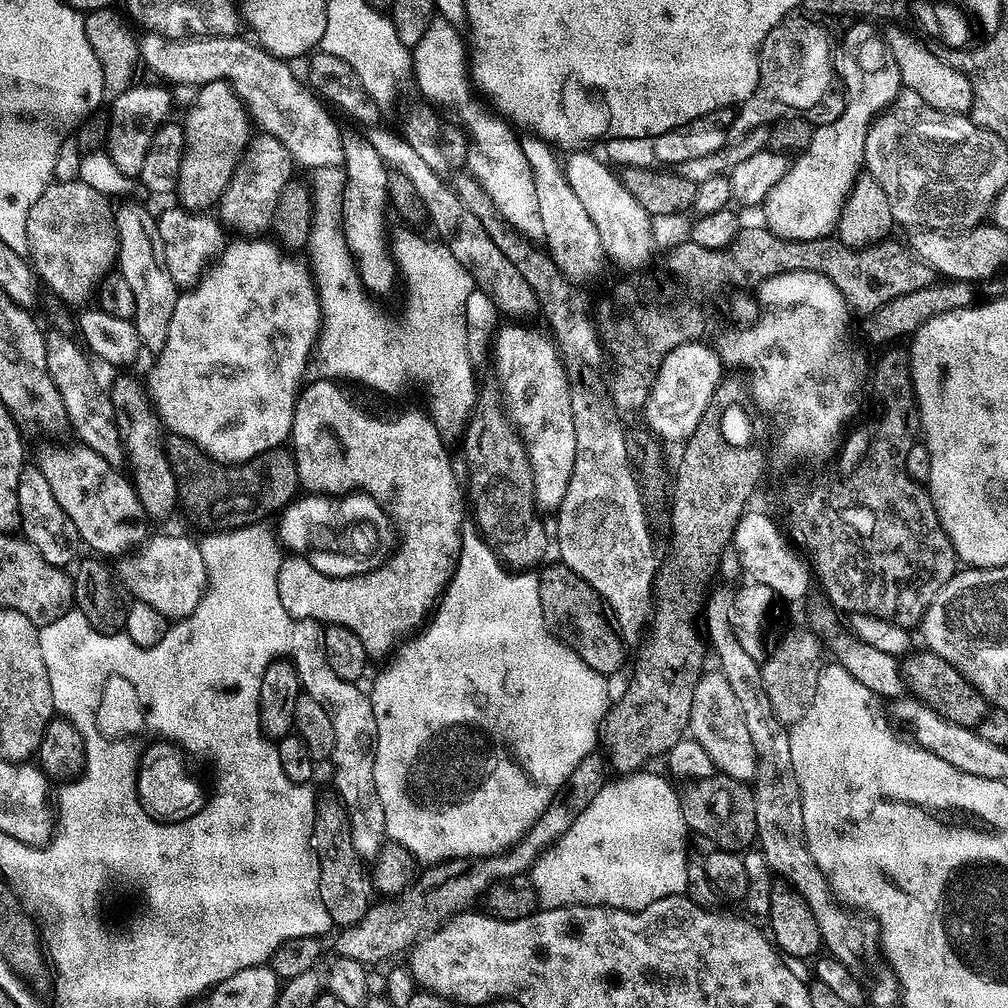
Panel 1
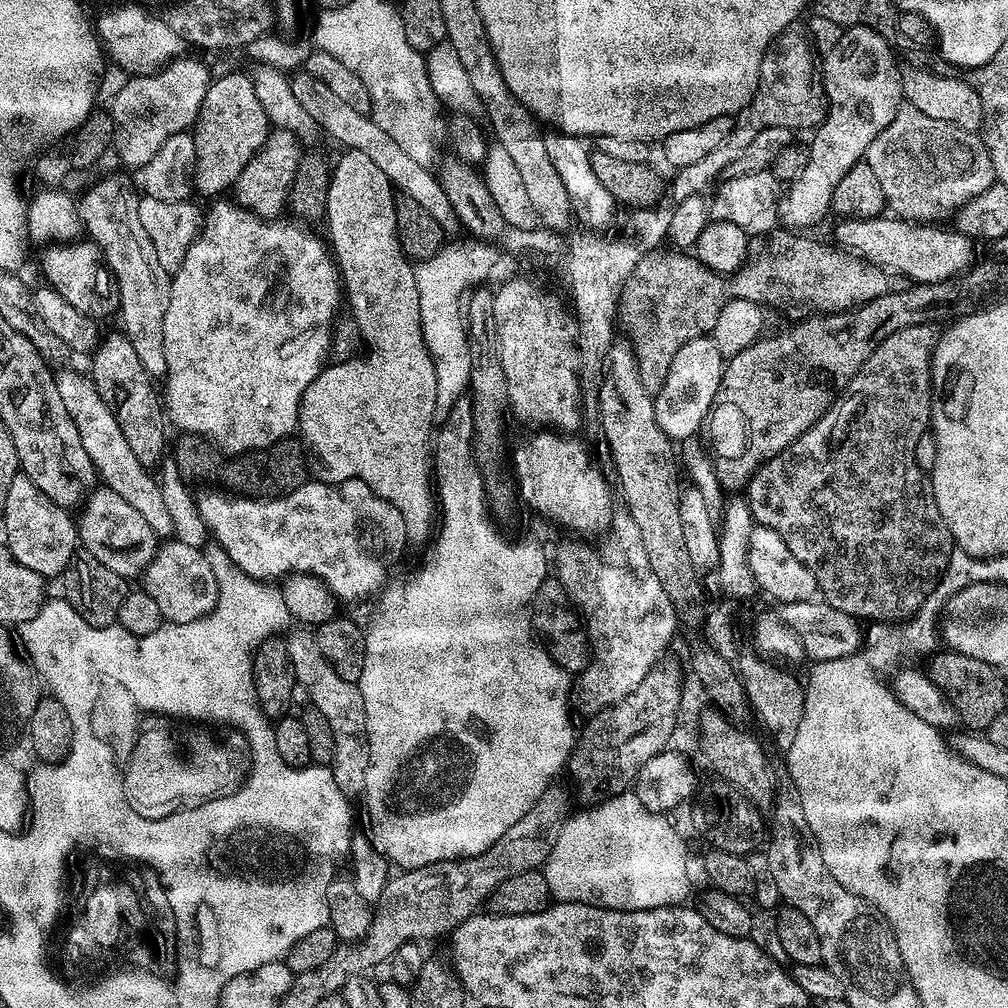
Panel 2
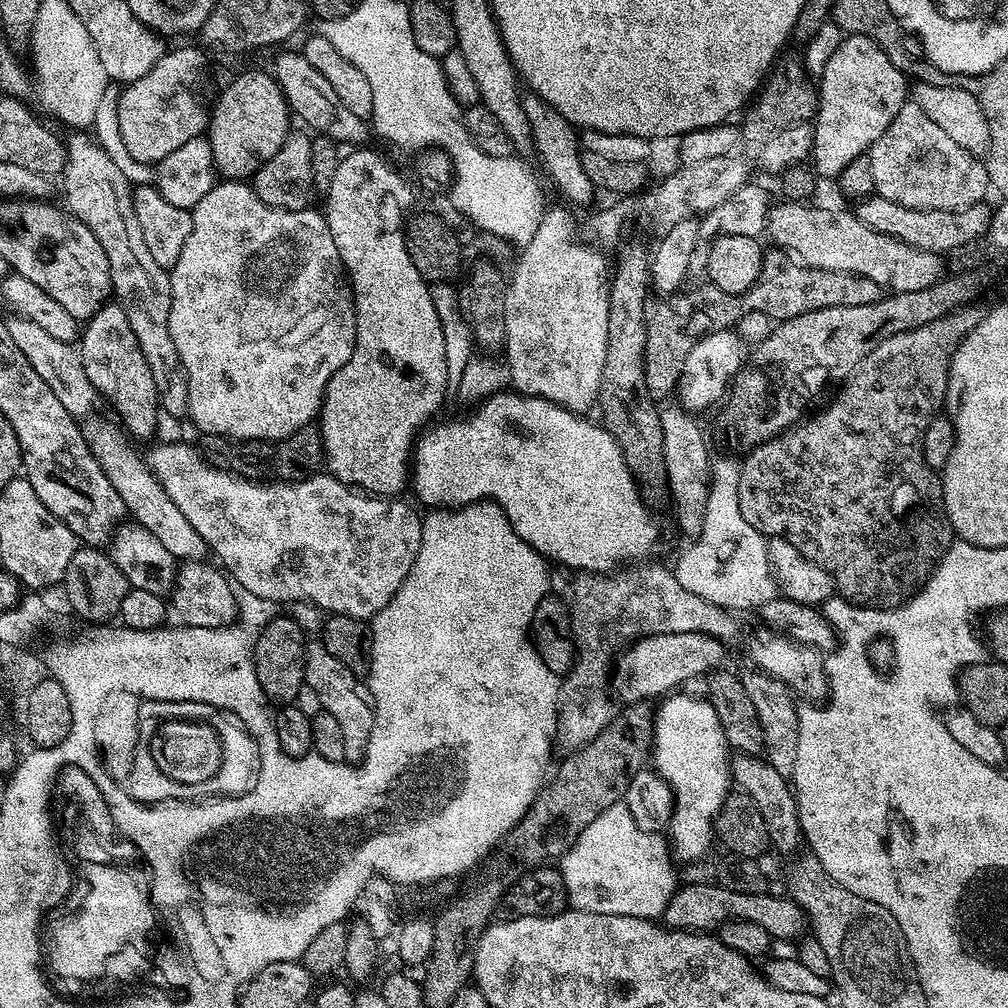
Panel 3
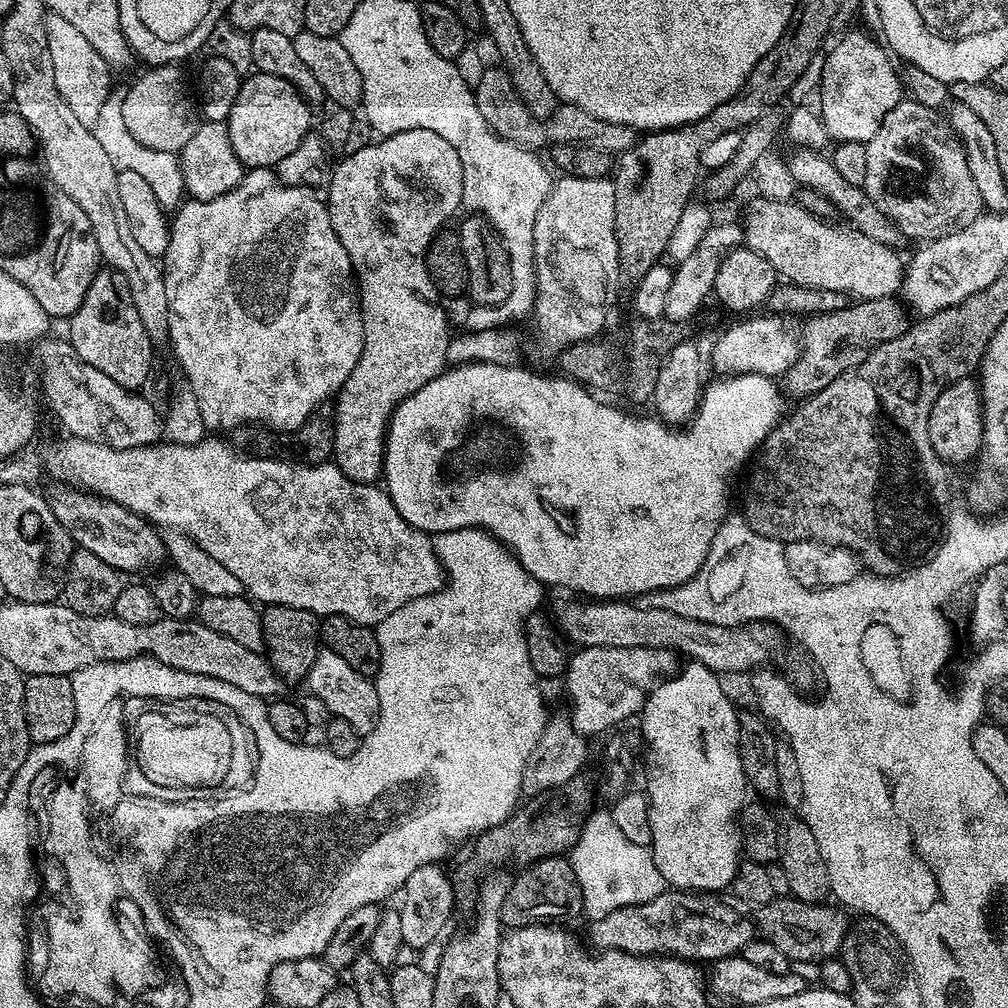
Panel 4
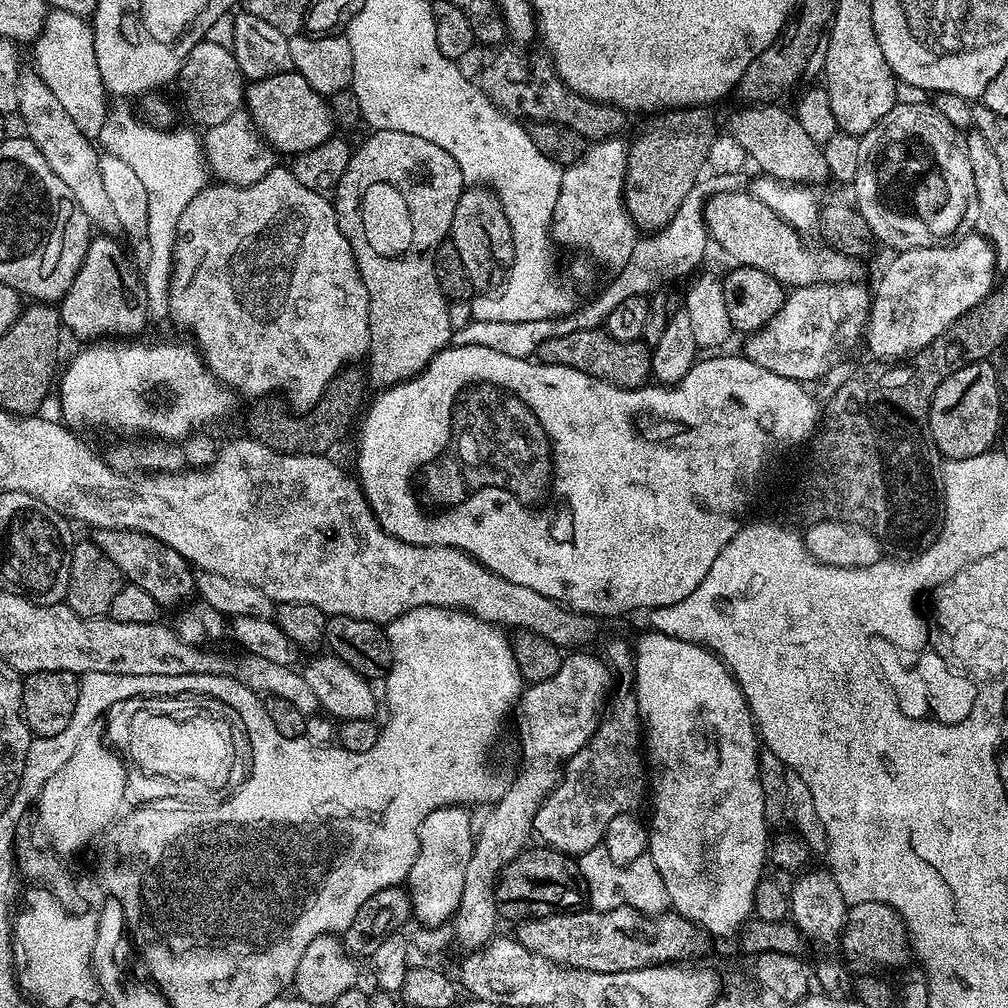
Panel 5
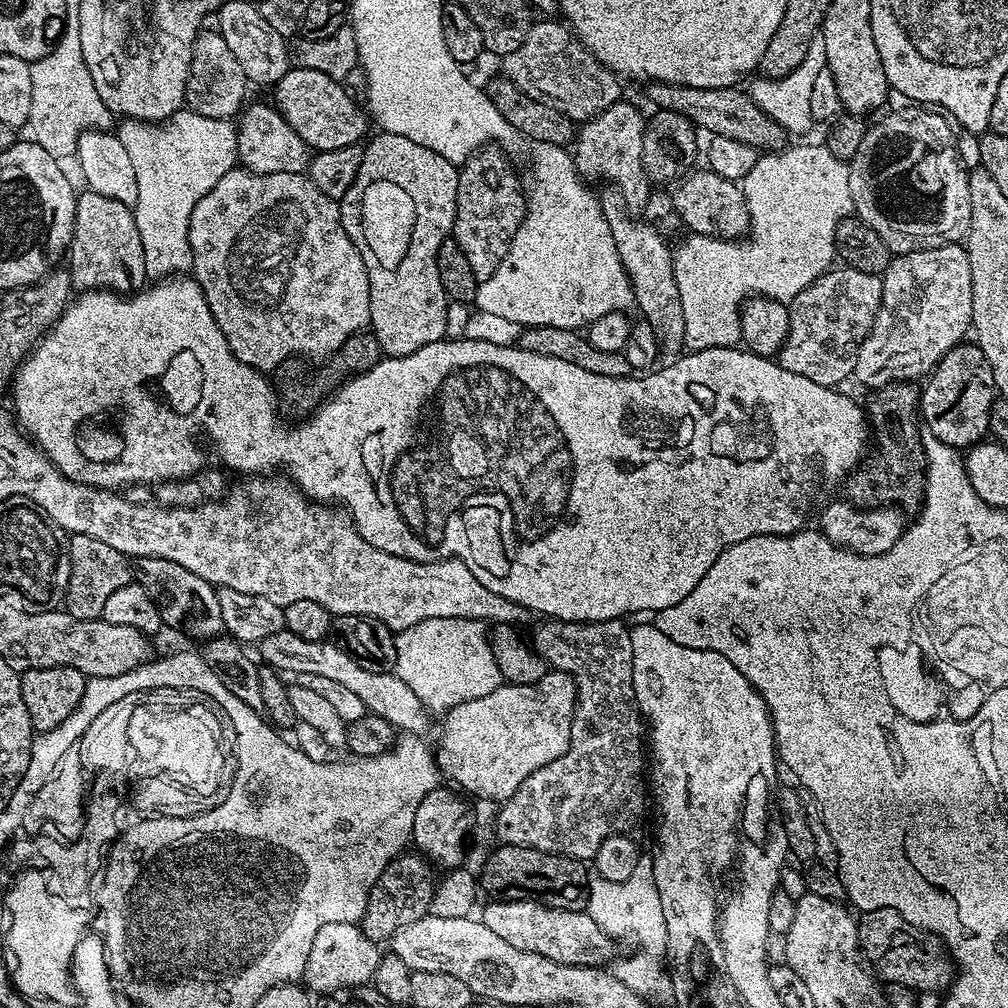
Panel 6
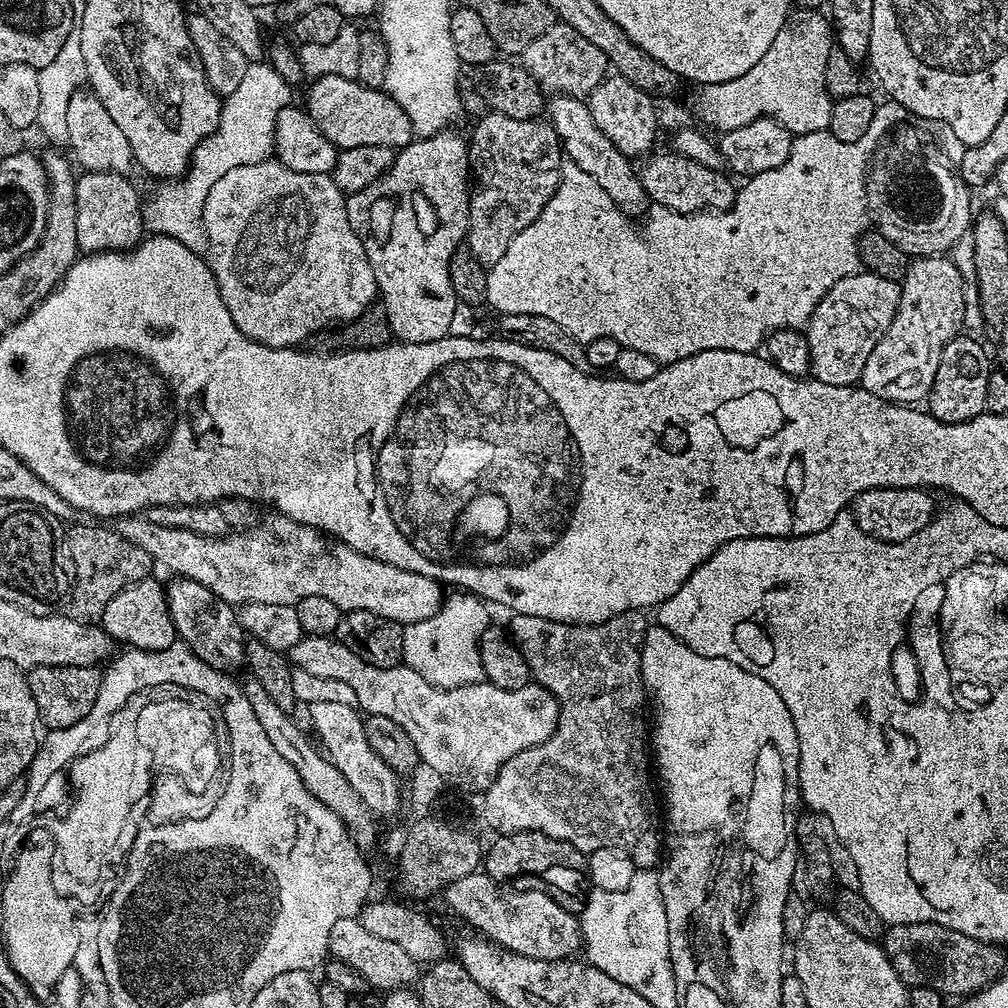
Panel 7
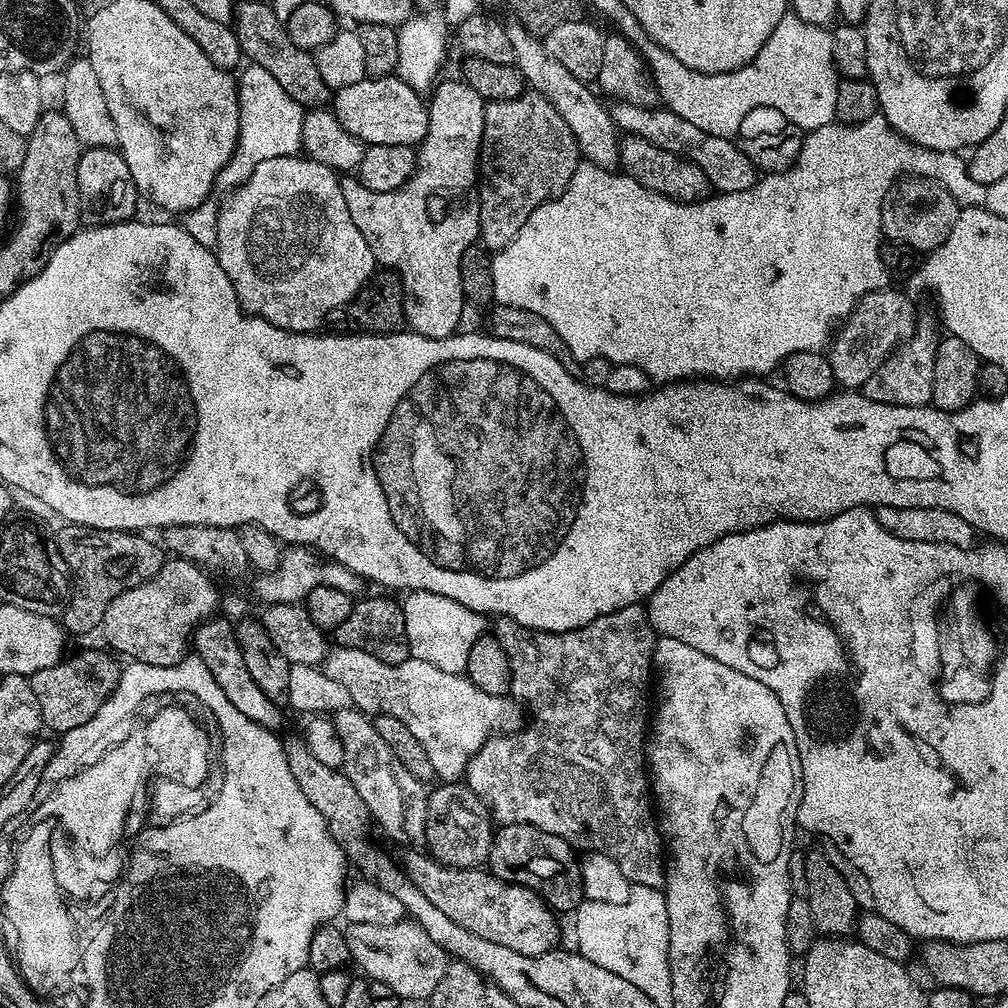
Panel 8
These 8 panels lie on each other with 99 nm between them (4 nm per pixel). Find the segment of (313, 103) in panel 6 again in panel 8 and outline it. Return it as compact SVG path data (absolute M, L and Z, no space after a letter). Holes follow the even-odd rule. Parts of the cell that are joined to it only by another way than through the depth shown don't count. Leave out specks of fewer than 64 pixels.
M395 74L365 78L362 82L354 82L354 86L335 89L330 110L344 129L365 146L416 146L426 138L428 104L425 97Z

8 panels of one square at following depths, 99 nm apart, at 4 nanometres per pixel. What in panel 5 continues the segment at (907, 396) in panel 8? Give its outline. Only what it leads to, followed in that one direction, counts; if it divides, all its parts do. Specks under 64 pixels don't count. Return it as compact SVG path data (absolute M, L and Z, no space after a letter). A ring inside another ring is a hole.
M964 234L935 248L911 248L896 252L893 257L872 292L872 310L868 313L866 329L868 348L880 362L903 362L930 346L934 338L988 297L994 288L992 279L998 276L996 251L989 240L979 234Z

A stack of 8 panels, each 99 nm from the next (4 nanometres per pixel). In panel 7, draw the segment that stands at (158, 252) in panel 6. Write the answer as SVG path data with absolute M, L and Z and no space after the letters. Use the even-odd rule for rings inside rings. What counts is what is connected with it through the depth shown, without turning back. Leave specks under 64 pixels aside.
M249 63L246 75L234 89L234 94L223 97L218 126L194 150L187 172L182 178L161 183L160 189L149 200L147 197L143 205L147 231L174 238L182 242L186 250L207 253L204 207L210 186L214 186L214 182L218 182L226 170L234 170L234 166L261 164L273 155L276 147L276 119L282 109L293 103L292 92L293 89L284 81L282 74L278 74L271 64Z

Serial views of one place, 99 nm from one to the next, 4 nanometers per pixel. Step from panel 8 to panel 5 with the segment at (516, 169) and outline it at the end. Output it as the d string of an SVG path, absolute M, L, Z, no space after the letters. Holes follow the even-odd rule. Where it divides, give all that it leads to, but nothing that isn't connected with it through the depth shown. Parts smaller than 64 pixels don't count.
M468 186L454 206L450 243L458 250L477 293L488 294L504 283L514 262L514 238L502 202L488 186Z

